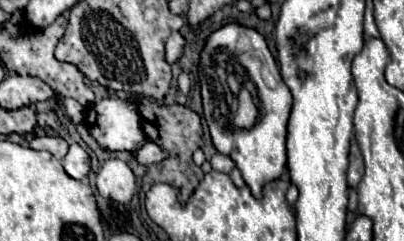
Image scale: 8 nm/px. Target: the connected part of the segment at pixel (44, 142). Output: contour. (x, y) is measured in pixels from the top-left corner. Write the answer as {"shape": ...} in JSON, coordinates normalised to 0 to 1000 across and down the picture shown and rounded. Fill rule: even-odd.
{"shape":[[[116,560],[111,568],[82,568],[72,585],[72,610],[92,618],[92,627],[121,627],[141,660],[156,660],[161,635],[166,635],[166,618],[171,618],[171,602],[166,602],[161,577],[151,577],[151,568],[116,568]]]}

